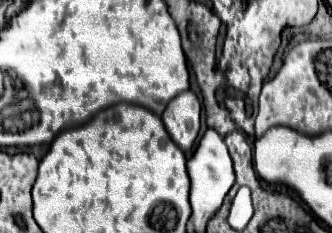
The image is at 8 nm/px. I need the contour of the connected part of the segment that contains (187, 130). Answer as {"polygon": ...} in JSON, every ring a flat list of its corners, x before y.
{"polygon":[[186,90,170,100,162,114,162,122,176,146,188,152,200,132,200,102,196,94,192,90]]}

